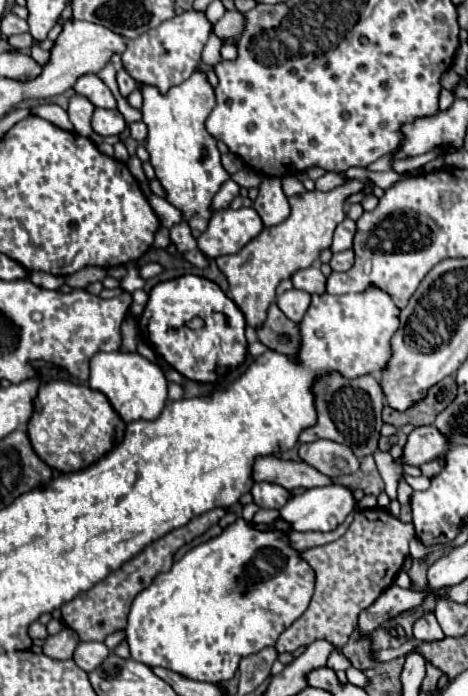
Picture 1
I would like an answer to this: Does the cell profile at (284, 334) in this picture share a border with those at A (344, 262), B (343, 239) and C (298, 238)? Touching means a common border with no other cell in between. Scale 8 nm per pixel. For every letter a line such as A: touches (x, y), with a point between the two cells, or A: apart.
A: apart
B: apart
C: touches (265, 316)

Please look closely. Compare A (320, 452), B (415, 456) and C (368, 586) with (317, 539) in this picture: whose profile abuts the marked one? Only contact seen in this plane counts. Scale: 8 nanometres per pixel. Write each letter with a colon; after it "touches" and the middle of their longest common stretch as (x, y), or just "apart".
A: apart
B: apart
C: touches (327, 543)

